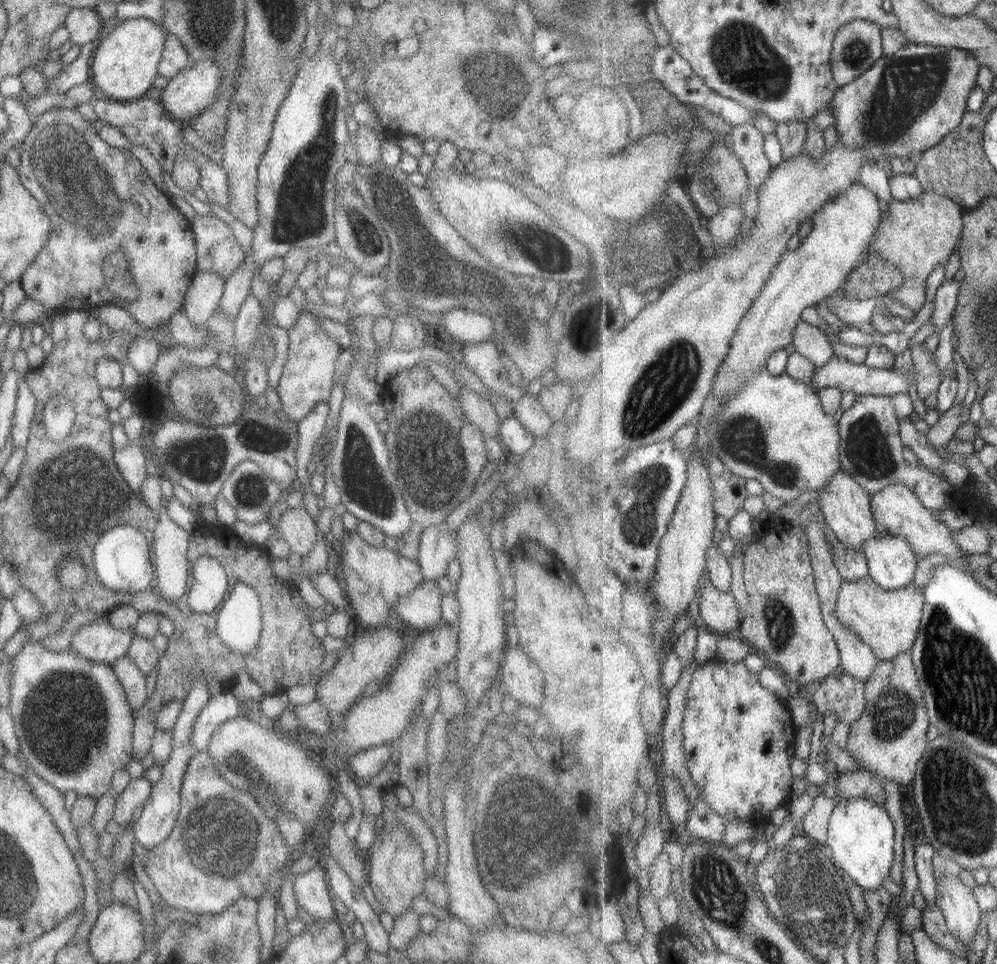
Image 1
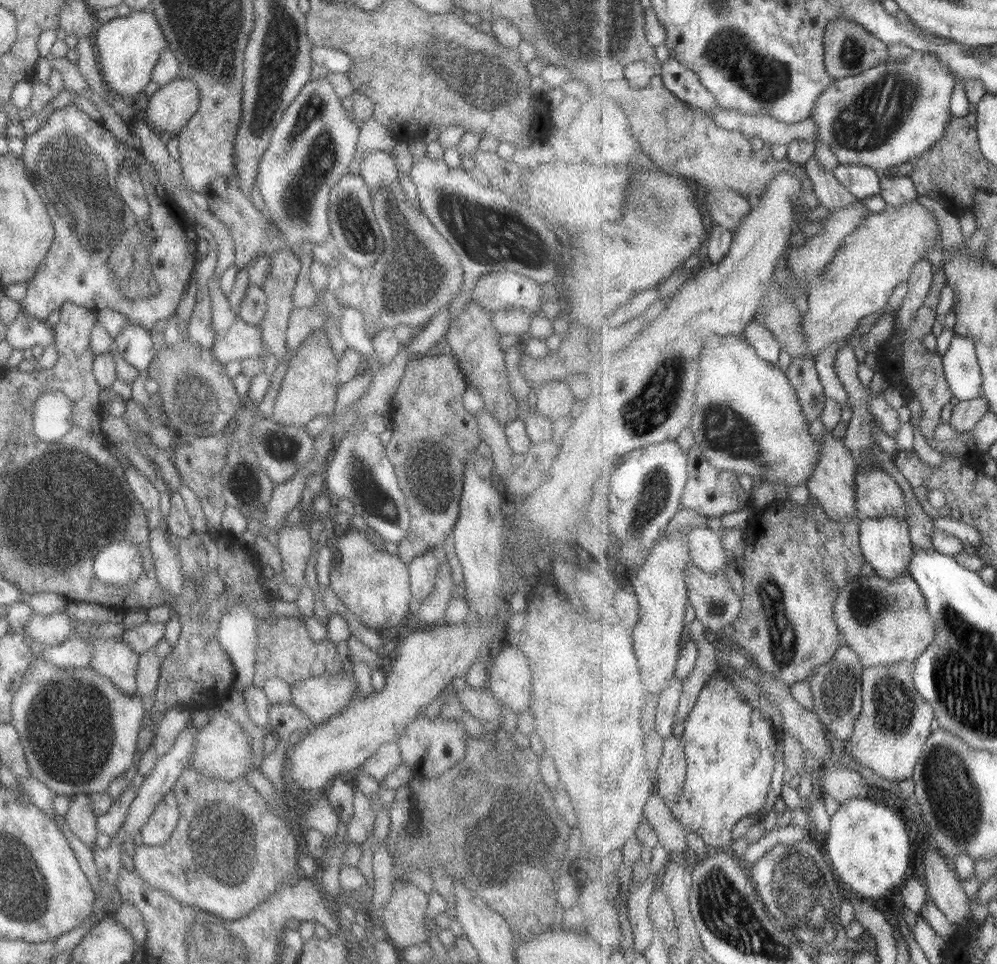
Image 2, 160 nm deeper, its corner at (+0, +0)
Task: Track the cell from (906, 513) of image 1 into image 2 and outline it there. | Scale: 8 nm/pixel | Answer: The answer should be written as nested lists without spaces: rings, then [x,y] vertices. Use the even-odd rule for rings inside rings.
[[[875,467],[858,471],[856,507],[863,519],[889,515],[905,519],[909,508],[897,480],[883,469]]]

